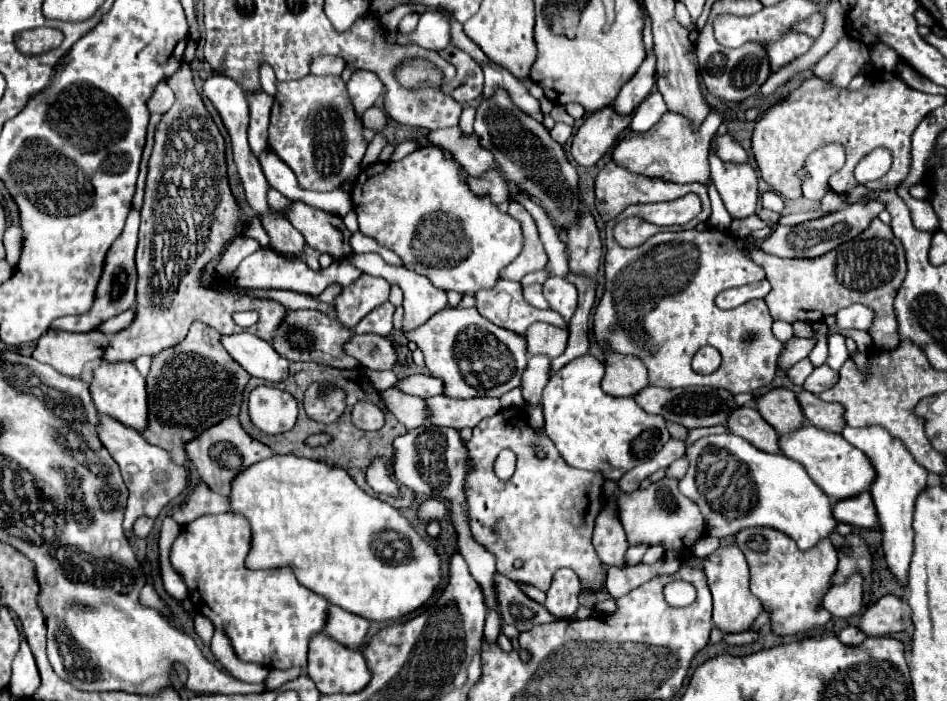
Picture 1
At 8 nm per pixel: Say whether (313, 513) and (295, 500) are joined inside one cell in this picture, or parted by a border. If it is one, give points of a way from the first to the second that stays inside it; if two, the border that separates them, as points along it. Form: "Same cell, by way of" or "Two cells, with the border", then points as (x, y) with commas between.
Same cell, by way of (301, 509)

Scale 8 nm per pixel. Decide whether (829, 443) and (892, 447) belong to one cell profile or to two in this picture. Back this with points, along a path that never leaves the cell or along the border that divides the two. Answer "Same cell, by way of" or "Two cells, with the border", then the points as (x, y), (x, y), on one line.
Two cells, with the border (842, 435), (849, 444), (852, 444), (852, 447), (863, 451), (873, 463), (876, 470), (876, 478), (870, 491)

